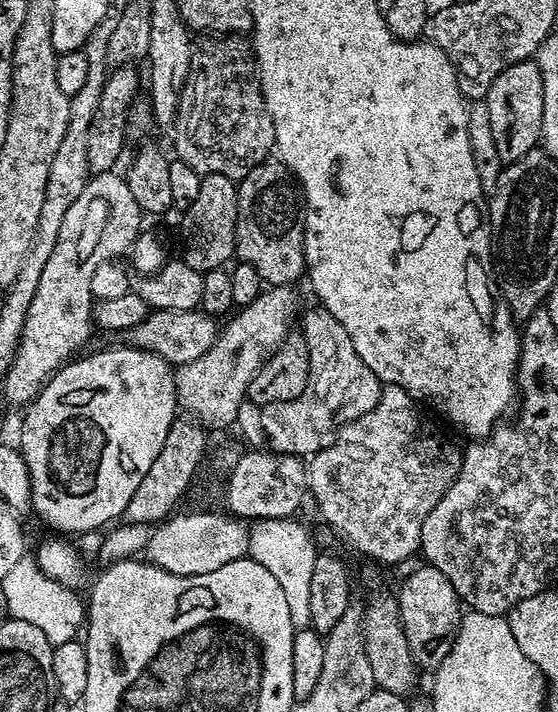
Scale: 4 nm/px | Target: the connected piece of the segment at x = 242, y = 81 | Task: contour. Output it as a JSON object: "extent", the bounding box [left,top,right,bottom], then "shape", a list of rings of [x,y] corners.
{"extent":[174,34,276,182],"shape":[[[204,34],[193,43],[190,70],[180,95],[174,131],[175,155],[186,162],[186,166],[201,174],[222,174],[239,182],[246,174],[250,174],[250,170],[254,170],[254,166],[273,155],[276,147],[274,122],[266,110],[260,77],[256,75],[256,58],[252,55],[252,45],[247,39],[236,34]]]}

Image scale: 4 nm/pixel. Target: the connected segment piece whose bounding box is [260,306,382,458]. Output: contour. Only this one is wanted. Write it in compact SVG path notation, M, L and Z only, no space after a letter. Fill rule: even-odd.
M323 306L305 307L302 312L302 331L306 350L310 350L310 374L306 390L290 402L270 402L260 409L262 430L271 449L278 454L307 457L330 446L337 434L338 421L357 420L380 400L380 379L358 358L346 326Z

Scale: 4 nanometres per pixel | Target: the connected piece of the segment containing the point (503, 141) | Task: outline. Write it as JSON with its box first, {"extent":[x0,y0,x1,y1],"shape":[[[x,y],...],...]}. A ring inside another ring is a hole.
{"extent":[484,59,542,163],"shape":[[[527,59],[521,63],[511,64],[498,74],[491,86],[488,87],[484,103],[489,111],[491,130],[494,142],[497,143],[501,163],[512,163],[537,147],[542,126],[542,78],[535,61]]]}

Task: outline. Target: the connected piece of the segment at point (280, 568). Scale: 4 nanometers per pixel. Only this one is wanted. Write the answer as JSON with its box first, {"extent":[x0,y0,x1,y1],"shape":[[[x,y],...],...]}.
{"extent":[248,517,318,630],"shape":[[[291,517],[257,520],[249,527],[248,553],[252,560],[264,566],[270,574],[274,575],[282,590],[285,591],[293,628],[299,630],[309,627],[309,584],[318,548],[315,548],[307,530],[298,523],[297,519]]]}

